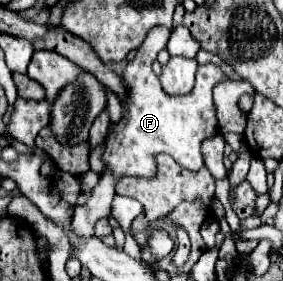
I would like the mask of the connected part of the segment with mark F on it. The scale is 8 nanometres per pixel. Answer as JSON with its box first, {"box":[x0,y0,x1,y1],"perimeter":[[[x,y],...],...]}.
{"box":[73,26,227,238],"perimeter":[[[155,26],[151,34],[147,34],[143,46],[139,46],[135,60],[127,62],[123,80],[129,88],[129,98],[123,102],[125,116],[115,124],[115,130],[111,132],[111,138],[107,140],[103,162],[107,164],[107,172],[101,174],[101,182],[93,188],[87,204],[77,206],[73,214],[73,230],[79,234],[79,238],[93,238],[95,222],[103,216],[109,216],[111,212],[111,200],[115,196],[115,180],[121,176],[139,176],[139,178],[153,178],[155,176],[155,154],[163,152],[169,154],[175,162],[179,162],[183,168],[195,172],[203,168],[203,156],[201,156],[201,142],[217,132],[217,116],[213,106],[211,90],[217,82],[227,80],[223,70],[215,64],[205,64],[197,68],[197,80],[191,94],[185,96],[169,96],[163,92],[159,78],[151,70],[151,64],[155,62],[159,48],[167,46],[171,30],[165,26]]]}

